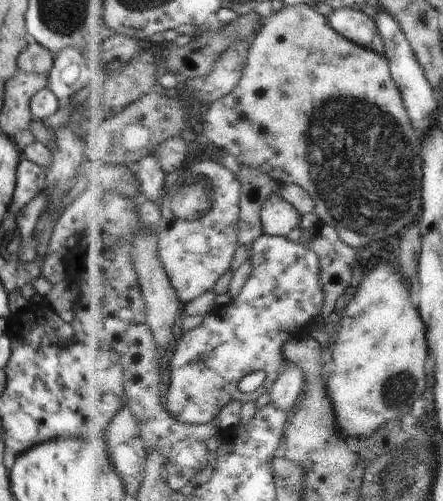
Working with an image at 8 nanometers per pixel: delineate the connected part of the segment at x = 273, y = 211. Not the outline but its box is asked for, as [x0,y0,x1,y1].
[262,193,302,237]

